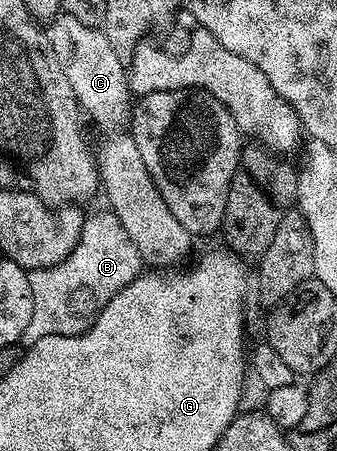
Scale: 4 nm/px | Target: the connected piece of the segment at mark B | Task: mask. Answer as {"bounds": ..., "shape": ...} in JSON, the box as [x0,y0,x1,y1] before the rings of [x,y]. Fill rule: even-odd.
{"bounds":[24,210,144,344],"shape":[[[102,210],[84,218],[81,237],[65,261],[30,272],[33,317],[29,317],[29,325],[25,325],[24,344],[36,343],[50,335],[82,335],[101,309],[144,270],[141,253],[129,239],[125,225],[111,210]]]}

